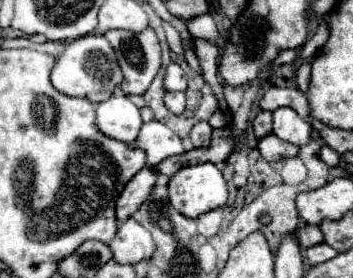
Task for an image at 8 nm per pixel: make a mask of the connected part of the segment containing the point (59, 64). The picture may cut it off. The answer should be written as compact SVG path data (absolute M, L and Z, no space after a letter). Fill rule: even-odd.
M83 36L83 38L73 40L65 48L65 52L57 58L51 72L51 84L59 92L67 96L75 96L75 98L87 98L93 104L99 104L111 98L111 94L121 84L121 80L123 80L123 74L117 64L117 56L111 44L103 36Z

